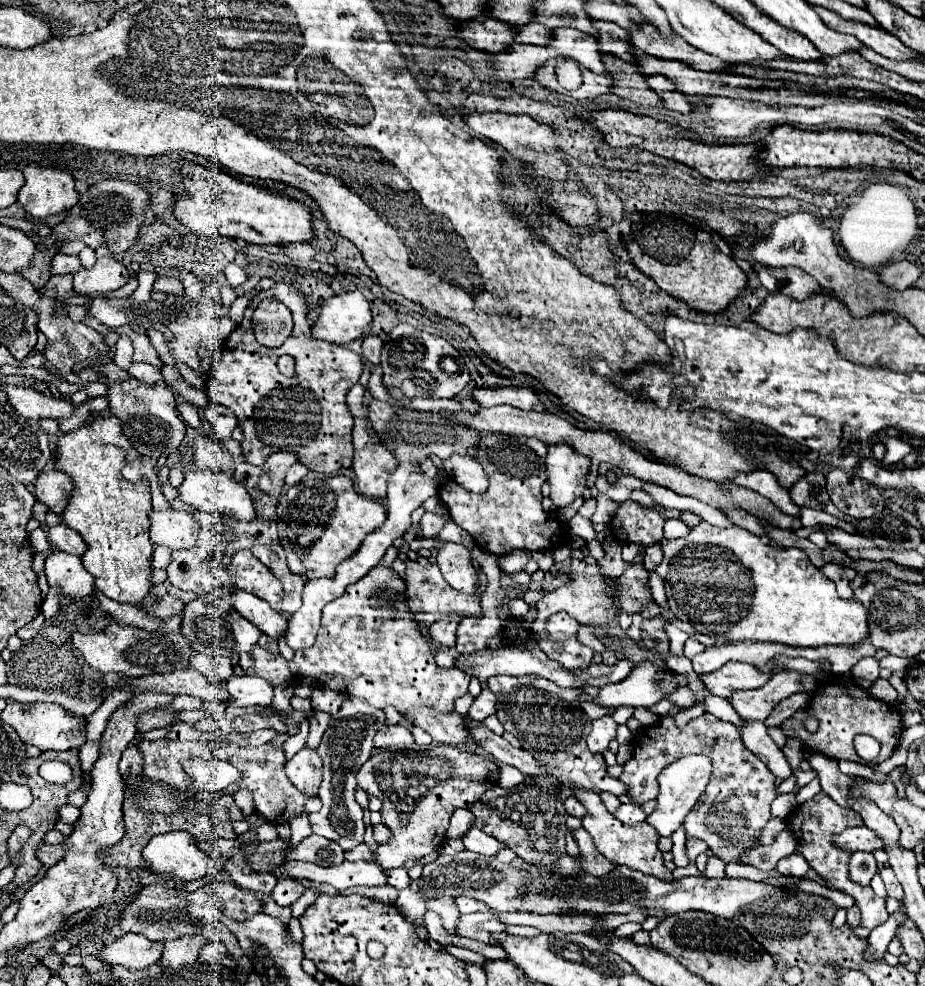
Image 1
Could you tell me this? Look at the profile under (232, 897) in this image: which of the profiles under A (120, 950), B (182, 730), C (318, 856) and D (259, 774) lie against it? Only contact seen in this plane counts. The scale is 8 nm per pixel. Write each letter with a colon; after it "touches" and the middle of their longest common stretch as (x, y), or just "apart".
A: touches (145, 936)
B: apart
C: apart
D: apart

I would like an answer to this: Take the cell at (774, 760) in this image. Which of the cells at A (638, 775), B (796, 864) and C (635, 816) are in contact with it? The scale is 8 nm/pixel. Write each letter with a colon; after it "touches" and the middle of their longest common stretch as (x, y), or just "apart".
A: touches (755, 754)
B: apart
C: apart

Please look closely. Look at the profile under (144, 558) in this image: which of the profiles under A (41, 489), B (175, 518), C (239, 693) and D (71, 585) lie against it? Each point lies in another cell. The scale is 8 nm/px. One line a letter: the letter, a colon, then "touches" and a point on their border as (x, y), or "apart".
A: touches (72, 486)
B: touches (149, 528)
C: apart
D: touches (89, 572)

